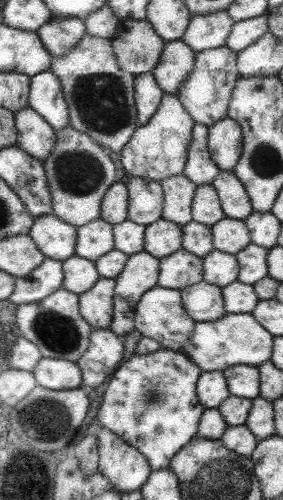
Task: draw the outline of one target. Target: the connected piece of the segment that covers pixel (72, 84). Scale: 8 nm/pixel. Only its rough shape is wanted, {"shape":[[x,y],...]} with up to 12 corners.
{"shape":[[85,35],[51,59],[69,127],[121,152],[138,126],[134,77]]}

